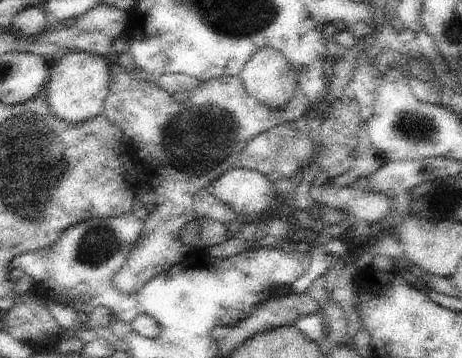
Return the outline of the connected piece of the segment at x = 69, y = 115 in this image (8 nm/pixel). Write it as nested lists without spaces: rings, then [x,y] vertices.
[[[84,51],[62,53],[50,70],[50,79],[45,88],[47,103],[57,117],[67,123],[81,123],[91,121],[104,112],[111,73],[110,63],[105,56]]]

